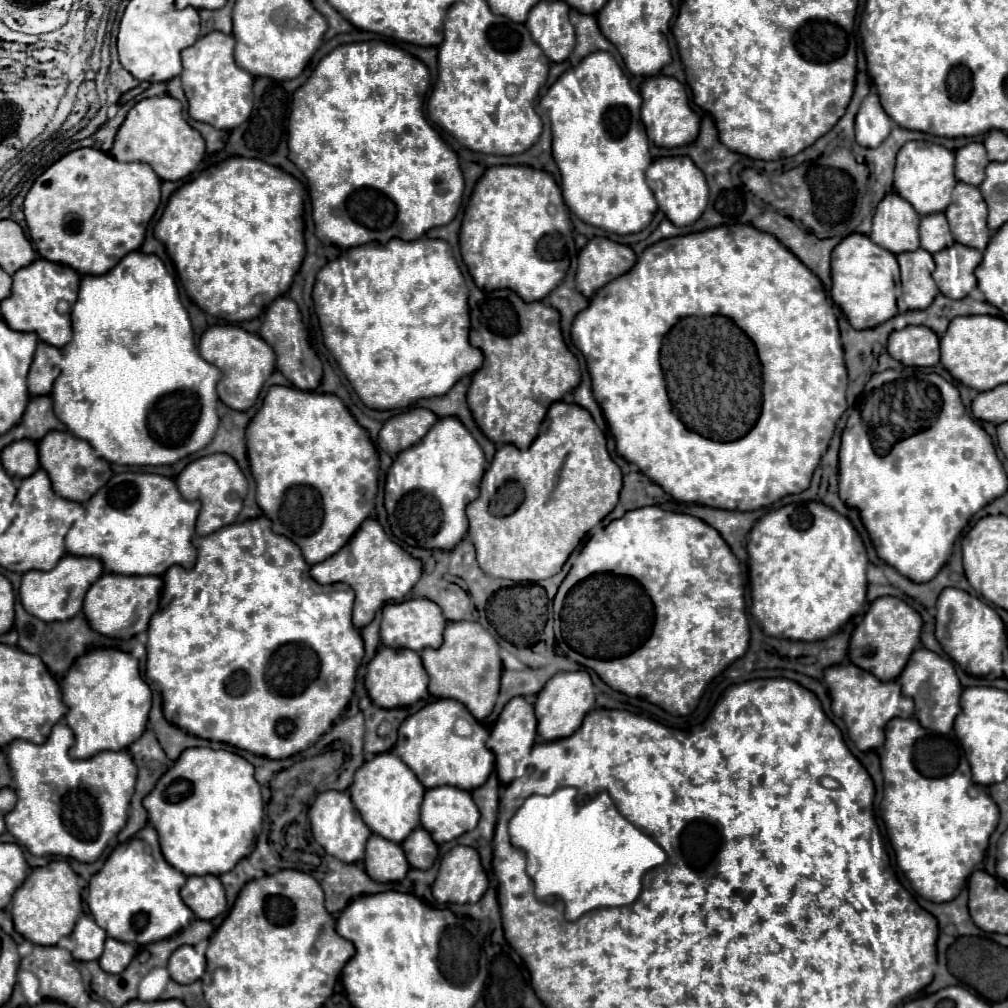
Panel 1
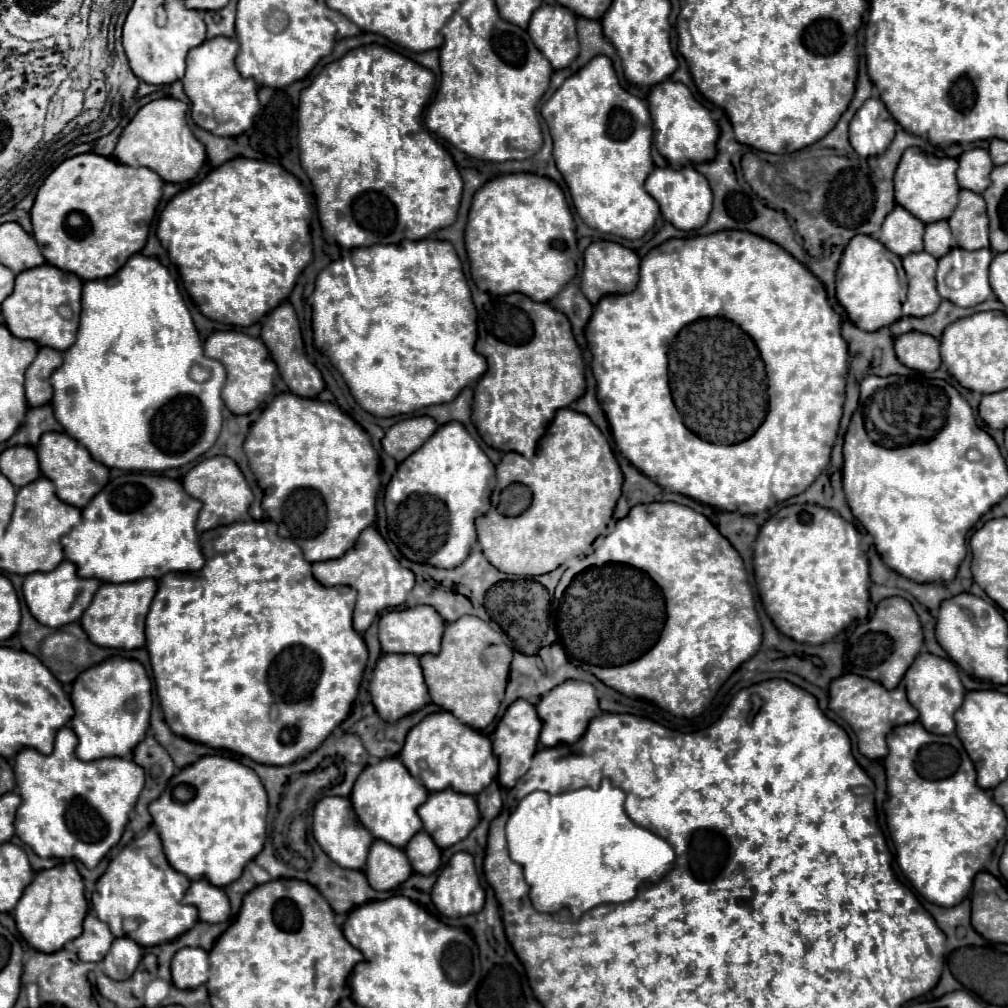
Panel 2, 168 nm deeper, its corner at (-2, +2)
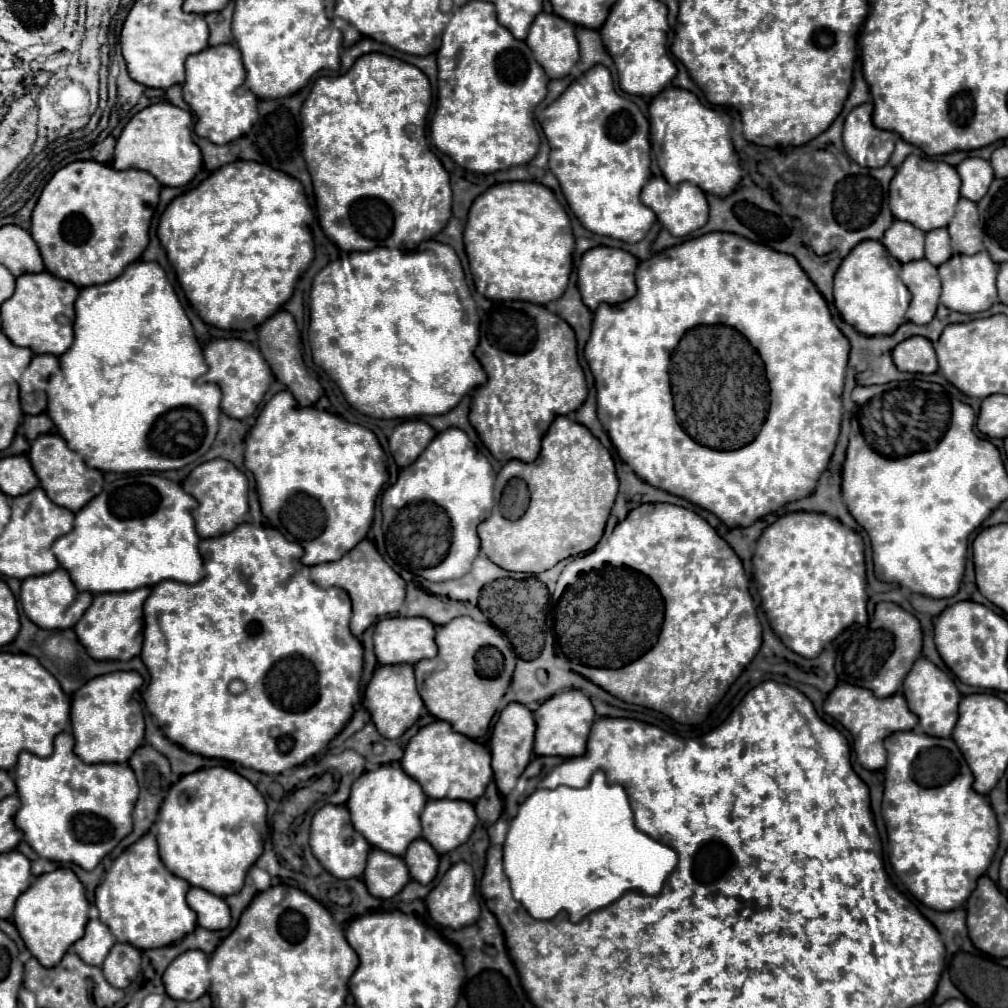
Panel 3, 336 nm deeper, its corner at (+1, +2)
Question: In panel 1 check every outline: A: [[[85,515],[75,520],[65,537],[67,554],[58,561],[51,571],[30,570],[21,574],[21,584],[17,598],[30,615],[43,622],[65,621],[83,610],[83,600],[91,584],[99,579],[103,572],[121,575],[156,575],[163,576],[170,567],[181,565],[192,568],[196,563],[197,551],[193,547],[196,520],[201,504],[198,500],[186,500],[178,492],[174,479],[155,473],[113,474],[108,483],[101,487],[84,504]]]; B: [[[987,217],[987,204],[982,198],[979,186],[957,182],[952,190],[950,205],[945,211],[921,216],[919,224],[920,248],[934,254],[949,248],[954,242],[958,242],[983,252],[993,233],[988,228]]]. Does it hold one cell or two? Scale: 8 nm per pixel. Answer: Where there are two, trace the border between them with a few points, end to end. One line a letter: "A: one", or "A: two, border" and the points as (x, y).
A: two, border (67, 554), (96, 556), (100, 560), (103, 571)
B: two, border (943, 211), (948, 226), (954, 241)

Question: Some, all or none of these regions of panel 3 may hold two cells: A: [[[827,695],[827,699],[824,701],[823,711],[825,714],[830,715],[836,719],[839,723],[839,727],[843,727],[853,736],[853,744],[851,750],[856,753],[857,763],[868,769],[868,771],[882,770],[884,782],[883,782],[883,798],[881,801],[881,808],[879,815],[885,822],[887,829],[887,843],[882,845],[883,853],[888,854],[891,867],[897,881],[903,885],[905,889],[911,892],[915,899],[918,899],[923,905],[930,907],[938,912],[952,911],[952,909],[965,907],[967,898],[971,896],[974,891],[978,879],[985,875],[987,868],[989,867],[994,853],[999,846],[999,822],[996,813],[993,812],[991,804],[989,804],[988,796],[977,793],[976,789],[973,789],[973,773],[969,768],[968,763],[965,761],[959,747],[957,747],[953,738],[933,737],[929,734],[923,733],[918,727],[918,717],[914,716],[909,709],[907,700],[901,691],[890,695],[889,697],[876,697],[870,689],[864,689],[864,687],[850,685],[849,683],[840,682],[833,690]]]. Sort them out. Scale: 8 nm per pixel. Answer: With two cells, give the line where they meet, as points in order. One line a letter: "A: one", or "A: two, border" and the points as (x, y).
A: two, border (917, 728), (897, 730), (883, 741), (885, 763), (882, 770)

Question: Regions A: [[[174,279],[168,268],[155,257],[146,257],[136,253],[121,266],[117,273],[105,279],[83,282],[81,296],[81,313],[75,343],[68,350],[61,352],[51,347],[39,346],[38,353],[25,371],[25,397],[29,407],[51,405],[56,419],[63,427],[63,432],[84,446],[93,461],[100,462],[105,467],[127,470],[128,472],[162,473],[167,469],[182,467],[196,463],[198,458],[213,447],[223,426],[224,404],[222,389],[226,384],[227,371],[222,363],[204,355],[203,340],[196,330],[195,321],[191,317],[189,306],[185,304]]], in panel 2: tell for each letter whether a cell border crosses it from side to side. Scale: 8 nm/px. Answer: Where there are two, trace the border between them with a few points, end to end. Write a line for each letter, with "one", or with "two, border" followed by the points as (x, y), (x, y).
A: two, border (63, 352), (61, 365), (49, 377), (52, 387), (50, 403)

